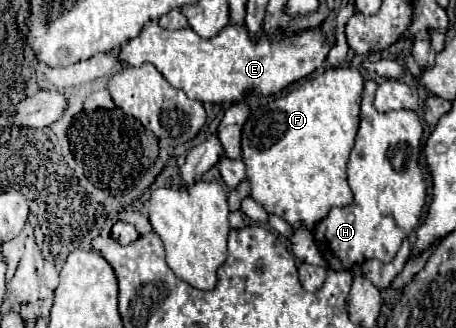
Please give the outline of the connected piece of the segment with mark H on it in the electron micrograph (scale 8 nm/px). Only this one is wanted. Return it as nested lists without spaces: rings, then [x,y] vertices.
[[[374,80],[365,81],[361,124],[347,164],[349,186],[353,186],[355,200],[351,206],[331,208],[313,230],[323,258],[333,270],[351,270],[355,264],[371,258],[381,262],[393,260],[401,240],[419,224],[425,204],[427,186],[417,164],[423,136],[421,121],[413,110],[377,112],[373,106],[377,88]]]

